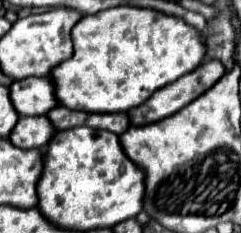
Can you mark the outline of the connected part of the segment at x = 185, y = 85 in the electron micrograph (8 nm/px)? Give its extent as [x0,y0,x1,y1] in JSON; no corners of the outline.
[128,60,224,126]

